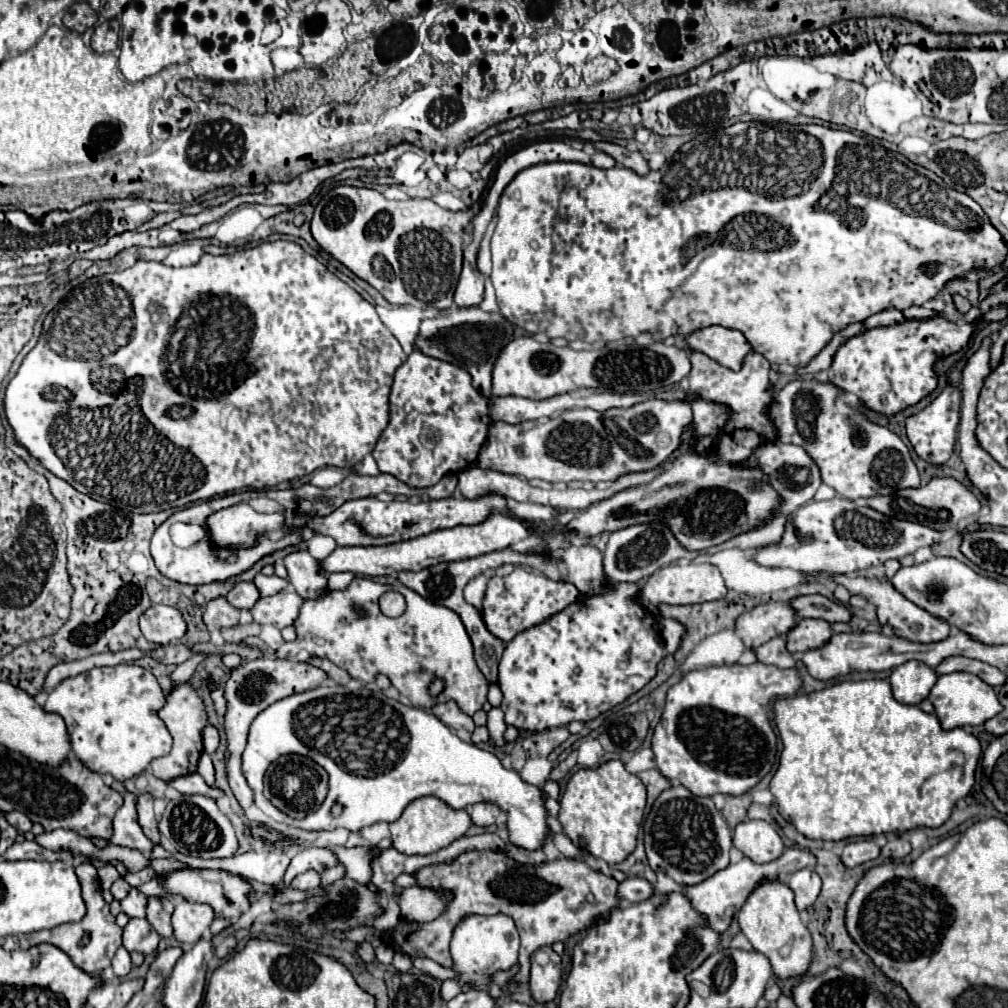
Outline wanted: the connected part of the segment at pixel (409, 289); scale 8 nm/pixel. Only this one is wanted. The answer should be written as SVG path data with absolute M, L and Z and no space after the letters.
M338 186L316 206L314 240L358 278L374 286L390 304L446 310L462 272L462 234L478 208L450 212L432 200L386 200L378 190Z

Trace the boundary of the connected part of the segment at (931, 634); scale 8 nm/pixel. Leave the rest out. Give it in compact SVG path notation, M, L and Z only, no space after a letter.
M838 576L836 584L842 584L848 588L850 594L858 594L862 598L866 598L868 602L874 602L878 608L878 620L882 626L890 628L894 636L906 638L910 642L922 642L922 644L930 644L930 642L940 642L948 636L950 626L930 614L926 614L926 610L914 606L910 600L906 600L902 594L898 594L898 590L894 590L894 586L890 582L882 584L878 582L878 578L846 578L846 576Z

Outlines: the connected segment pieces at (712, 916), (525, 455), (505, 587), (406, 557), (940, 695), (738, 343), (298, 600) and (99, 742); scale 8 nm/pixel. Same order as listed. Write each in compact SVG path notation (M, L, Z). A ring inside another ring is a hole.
M792 846L792 848L788 848L784 854L782 854L782 858L778 858L778 860L772 860L772 862L768 862L768 864L756 864L756 862L752 862L750 858L744 858L744 860L740 860L738 864L730 864L726 870L720 870L718 874L714 874L714 876L710 876L706 882L700 882L700 884L696 884L696 886L688 886L688 890L686 890L686 896L692 900L692 906L700 912L700 914L704 914L706 918L708 918L708 926L712 928L712 930L716 930L716 932L724 932L724 930L728 930L728 926L730 926L730 922L732 922L732 918L736 916L736 912L742 908L742 904L748 900L748 896L758 888L758 886L762 886L764 882L774 882L774 880L778 880L778 882L786 882L788 878L790 878L790 874L794 874L794 872L798 872L798 870L802 870L802 868L814 868L816 866L816 856L814 854L810 854L808 850L802 850L802 848L798 848L798 846Z
M648 400L630 408L610 408L606 412L596 412L590 408L566 410L558 418L550 418L546 424L540 422L522 422L518 426L510 426L506 422L494 422L488 432L488 440L484 442L478 466L498 470L504 474L516 474L526 480L546 480L546 482L574 482L574 480L590 480L590 482L614 482L624 474L648 472L662 466L682 444L682 434L690 430L692 424L692 408L688 402L664 402L664 400Z
M514 570L510 576L504 576L504 578L492 576L488 590L486 590L482 616L484 616L488 630L494 636L498 636L504 642L510 642L516 634L546 622L554 614L558 614L564 608L568 608L570 604L574 604L578 600L578 596L580 596L580 592L576 590L576 586L572 586L568 582L554 582L542 574Z
M494 514L494 518L488 518L482 526L456 526L448 530L436 530L432 534L406 540L406 542L396 542L396 544L386 544L386 546L340 546L320 564L324 572L328 574L330 572L354 572L354 574L366 574L366 576L388 576L392 572L422 570L422 568L436 566L440 562L474 558L480 554L506 548L528 536L530 536L530 530L518 518L506 518L502 514Z
M954 672L938 676L938 682L930 690L928 700L934 704L934 712L944 730L962 728L962 726L980 726L1002 712L1002 704L998 702L994 688L970 672Z
M722 326L696 330L686 340L692 350L706 354L708 358L716 360L720 366L726 366L734 372L742 368L746 356L752 352L752 346L748 344L742 332L728 330Z
M289 582L280 594L262 598L262 602L258 602L258 606L254 606L254 610L252 610L254 622L272 624L278 630L292 626L294 620L298 618L298 610L300 610L302 602L304 602L302 596L296 594L295 588Z
M118 664L92 668L62 680L48 694L44 710L64 718L72 752L88 770L128 780L172 748L172 736L156 714L162 706L162 688L150 670L134 664Z

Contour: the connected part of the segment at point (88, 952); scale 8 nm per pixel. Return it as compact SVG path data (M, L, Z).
M82 862L76 866L76 874L78 880L82 884L82 898L86 902L86 916L80 922L72 922L72 924L62 924L50 930L41 930L34 932L26 938L29 938L31 944L35 946L40 943L49 943L58 946L62 952L66 952L70 956L70 960L84 970L86 974L102 974L102 970L106 970L110 966L110 960L114 958L116 950L122 946L122 928L116 924L116 918L110 914L110 906L108 902L102 898L102 890L100 884L96 880L96 868L90 862Z

